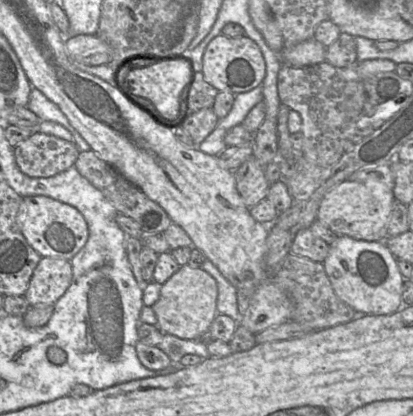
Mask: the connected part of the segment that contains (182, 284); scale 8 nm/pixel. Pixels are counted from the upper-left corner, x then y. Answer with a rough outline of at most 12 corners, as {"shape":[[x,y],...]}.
{"shape":[[181,266],[151,306],[157,327],[204,340],[218,287],[201,268]]}

